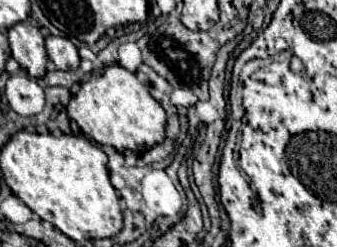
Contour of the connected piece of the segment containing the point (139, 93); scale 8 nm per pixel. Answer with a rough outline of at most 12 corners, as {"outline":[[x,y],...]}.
{"outline":[[116,63],[68,103],[86,137],[118,151],[166,137],[162,105]]}

